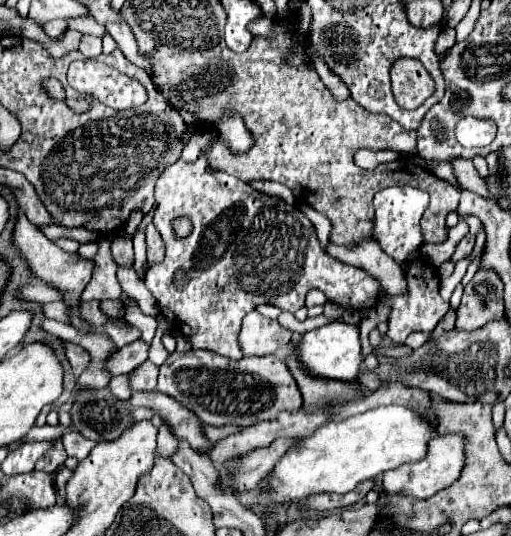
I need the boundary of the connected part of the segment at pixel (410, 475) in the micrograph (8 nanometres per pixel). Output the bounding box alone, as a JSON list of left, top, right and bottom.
[384,433,466,499]

